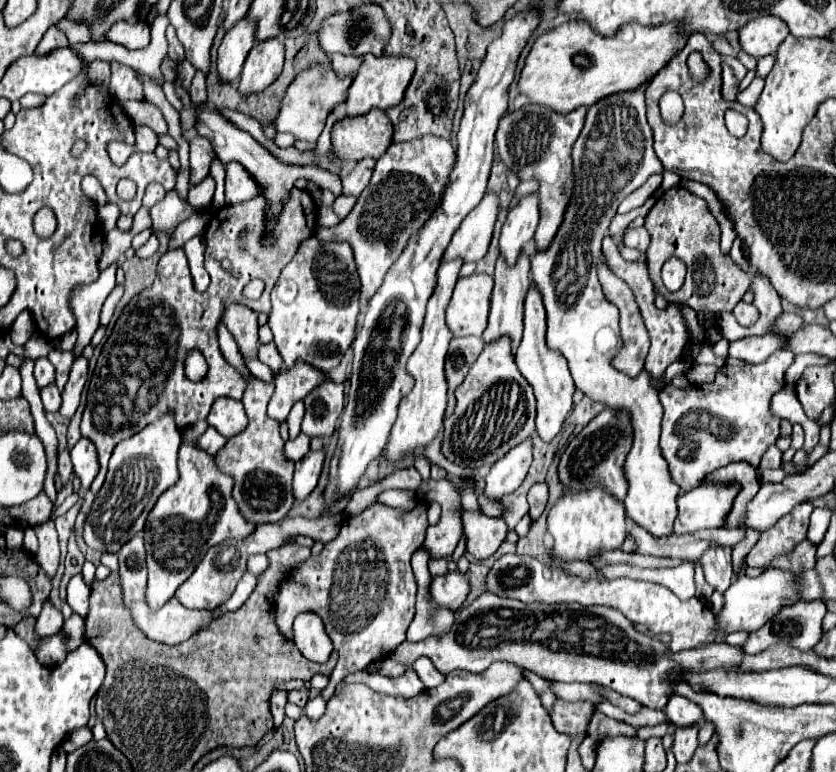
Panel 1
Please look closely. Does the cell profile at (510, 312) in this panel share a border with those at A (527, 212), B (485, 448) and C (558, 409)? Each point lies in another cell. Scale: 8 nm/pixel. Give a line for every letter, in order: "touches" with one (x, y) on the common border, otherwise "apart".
A: touches (510, 263)
B: touches (498, 339)
C: touches (522, 317)

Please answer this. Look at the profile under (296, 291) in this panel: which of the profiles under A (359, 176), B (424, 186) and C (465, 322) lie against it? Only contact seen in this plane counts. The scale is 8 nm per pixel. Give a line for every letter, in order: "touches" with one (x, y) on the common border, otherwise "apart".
A: apart
B: touches (353, 257)
C: apart

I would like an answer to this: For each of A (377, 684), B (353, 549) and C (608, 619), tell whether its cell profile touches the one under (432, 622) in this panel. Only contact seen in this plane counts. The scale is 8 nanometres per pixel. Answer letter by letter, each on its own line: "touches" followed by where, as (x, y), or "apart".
A: apart
B: touches (415, 594)
C: touches (435, 634)

